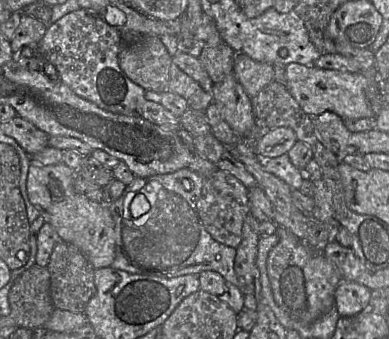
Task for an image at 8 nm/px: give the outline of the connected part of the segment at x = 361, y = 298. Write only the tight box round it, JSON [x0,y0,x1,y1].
[335,281,372,317]

